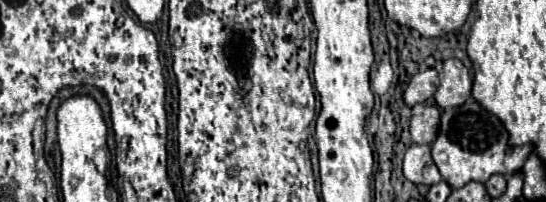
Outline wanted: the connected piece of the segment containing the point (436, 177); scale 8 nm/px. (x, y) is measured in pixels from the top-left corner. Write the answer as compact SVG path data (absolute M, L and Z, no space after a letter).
M412 144L404 154L404 176L414 184L436 184L442 180L428 144Z

